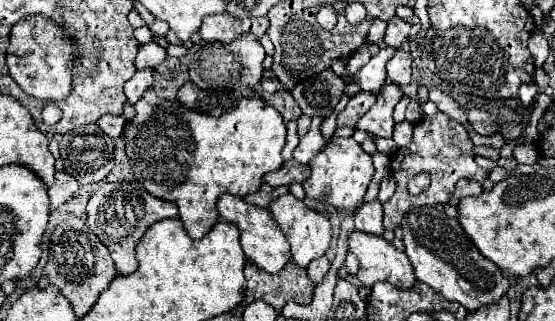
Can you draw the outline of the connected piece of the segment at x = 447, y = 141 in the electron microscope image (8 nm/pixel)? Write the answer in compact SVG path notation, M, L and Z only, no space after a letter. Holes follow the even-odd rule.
M437 113L432 117L424 117L421 121L417 121L413 125L413 139L407 147L397 151L397 165L391 165L391 175L397 183L395 189L395 197L391 197L389 201L383 203L383 225L385 229L393 229L401 223L403 213L411 207L411 205L441 205L447 203L453 195L453 187L457 183L457 179L467 177L467 179L475 179L477 173L477 181L483 183L487 179L487 171L481 169L477 165L475 169L475 161L473 161L473 143L465 131L465 127L461 123L457 123L455 119L447 117L445 113ZM427 171L431 173L431 185L427 191L419 193L419 195L411 195L407 189L409 179L413 179L417 173Z

